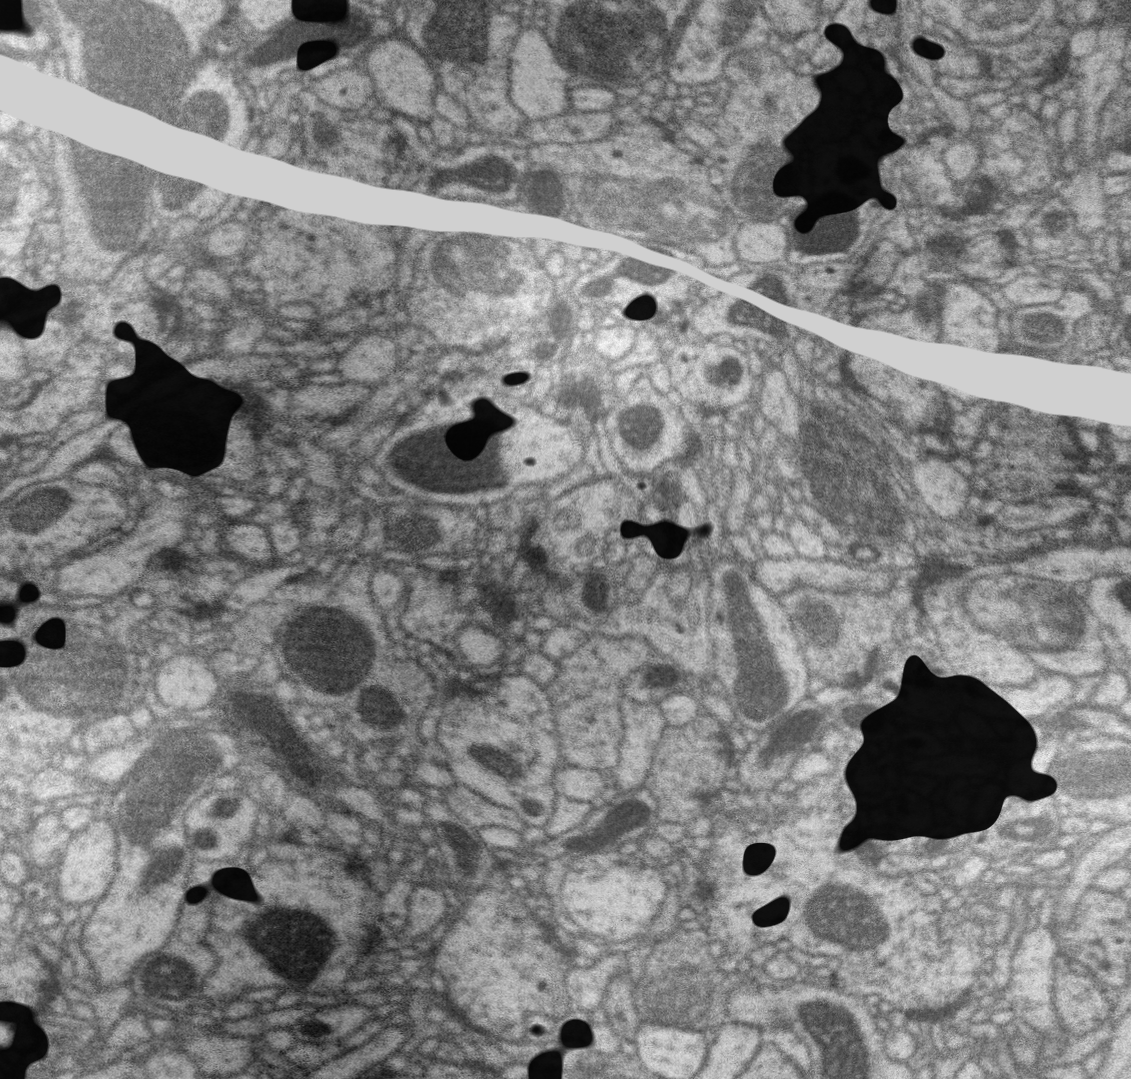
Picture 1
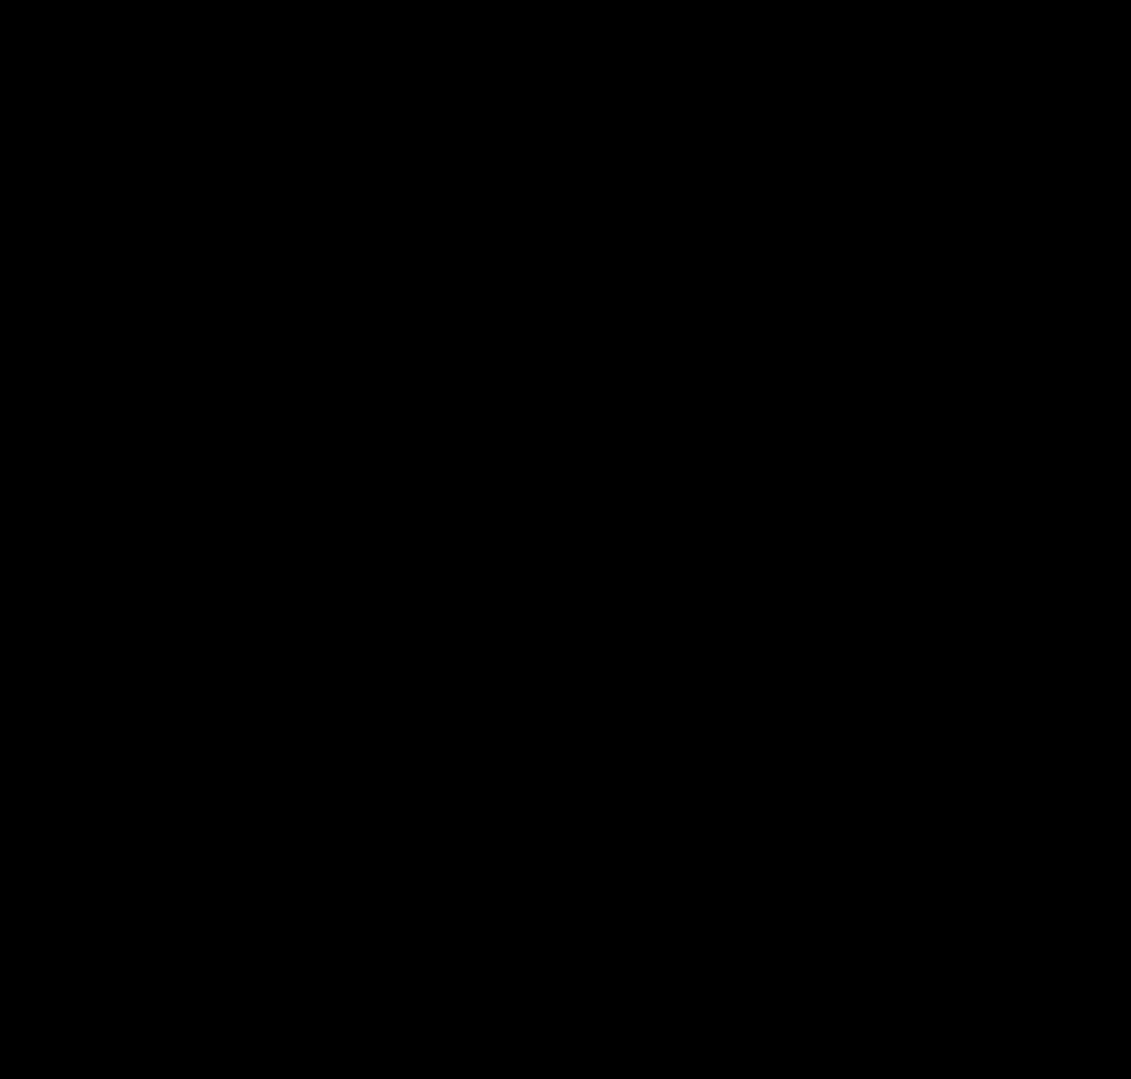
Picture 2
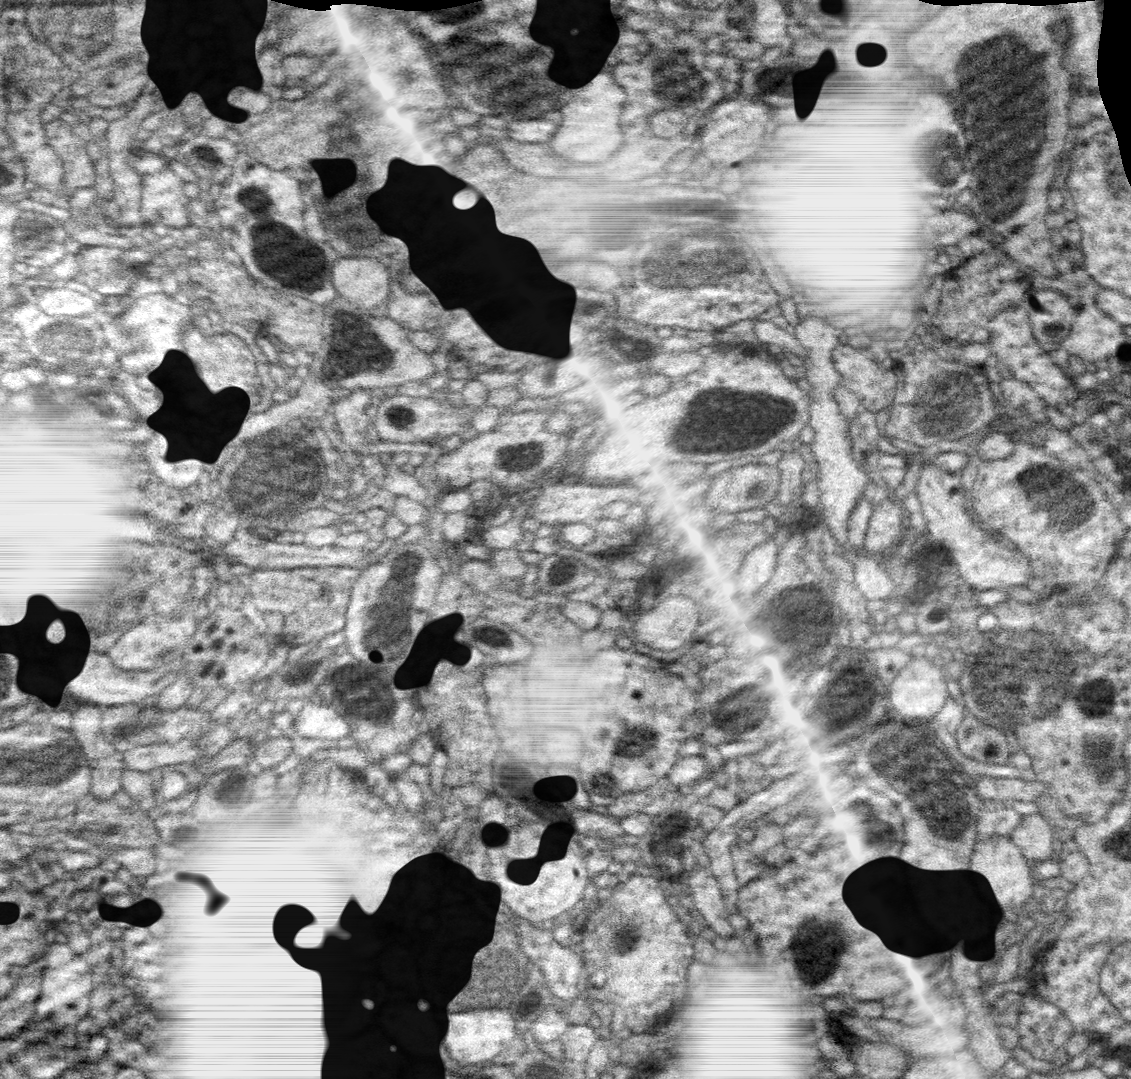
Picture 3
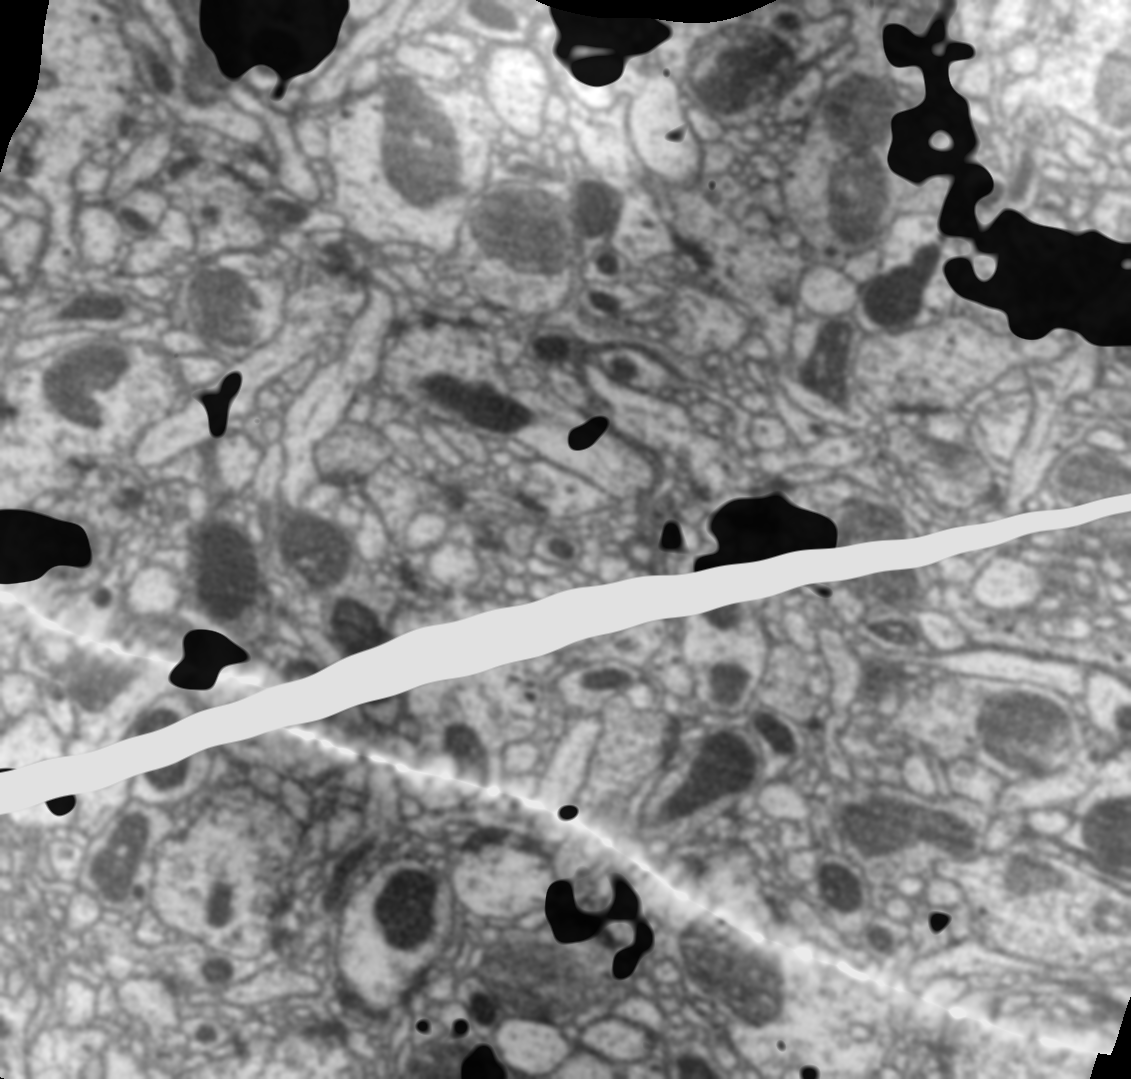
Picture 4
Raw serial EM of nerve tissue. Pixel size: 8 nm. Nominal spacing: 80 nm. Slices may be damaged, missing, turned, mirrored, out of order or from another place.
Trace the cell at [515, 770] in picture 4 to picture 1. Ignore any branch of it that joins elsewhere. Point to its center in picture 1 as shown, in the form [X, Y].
[581, 785]

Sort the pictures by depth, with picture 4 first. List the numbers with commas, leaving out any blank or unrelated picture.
4, 3, 1

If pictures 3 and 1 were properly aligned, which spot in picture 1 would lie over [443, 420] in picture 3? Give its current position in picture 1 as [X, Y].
[692, 374]

